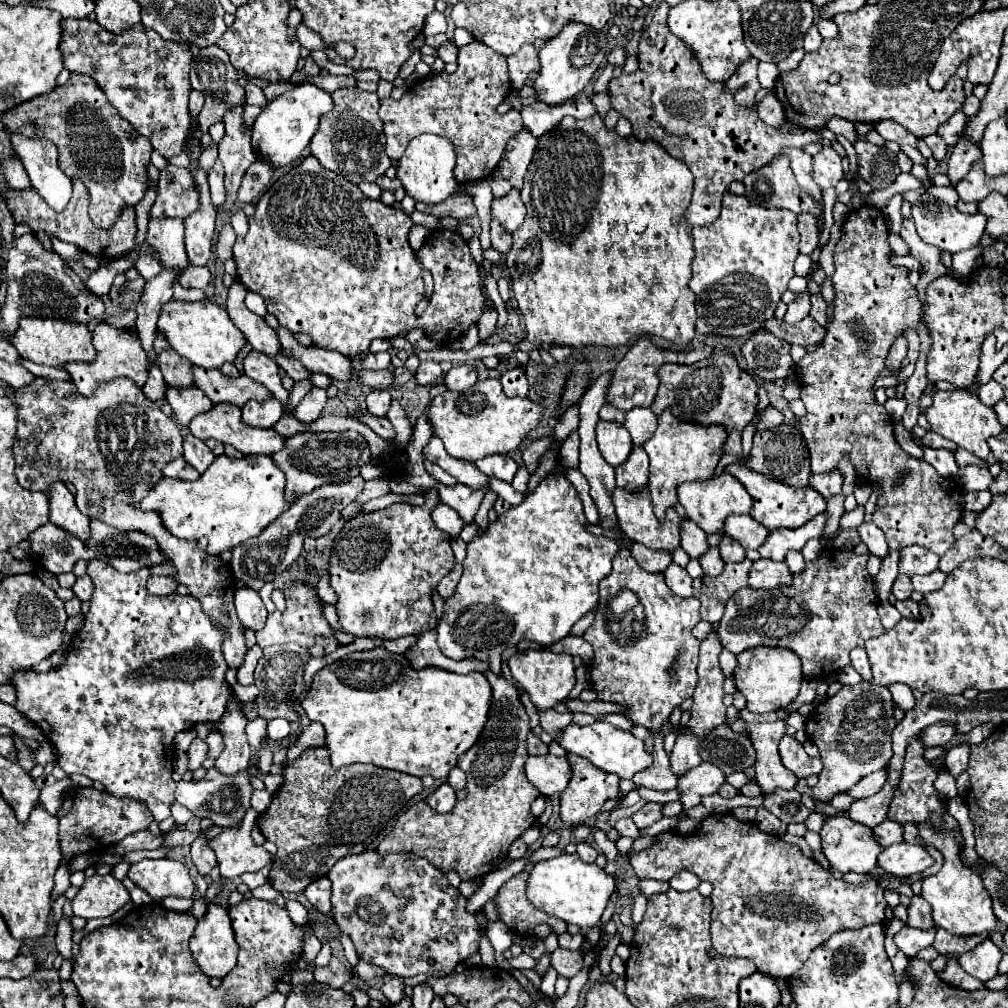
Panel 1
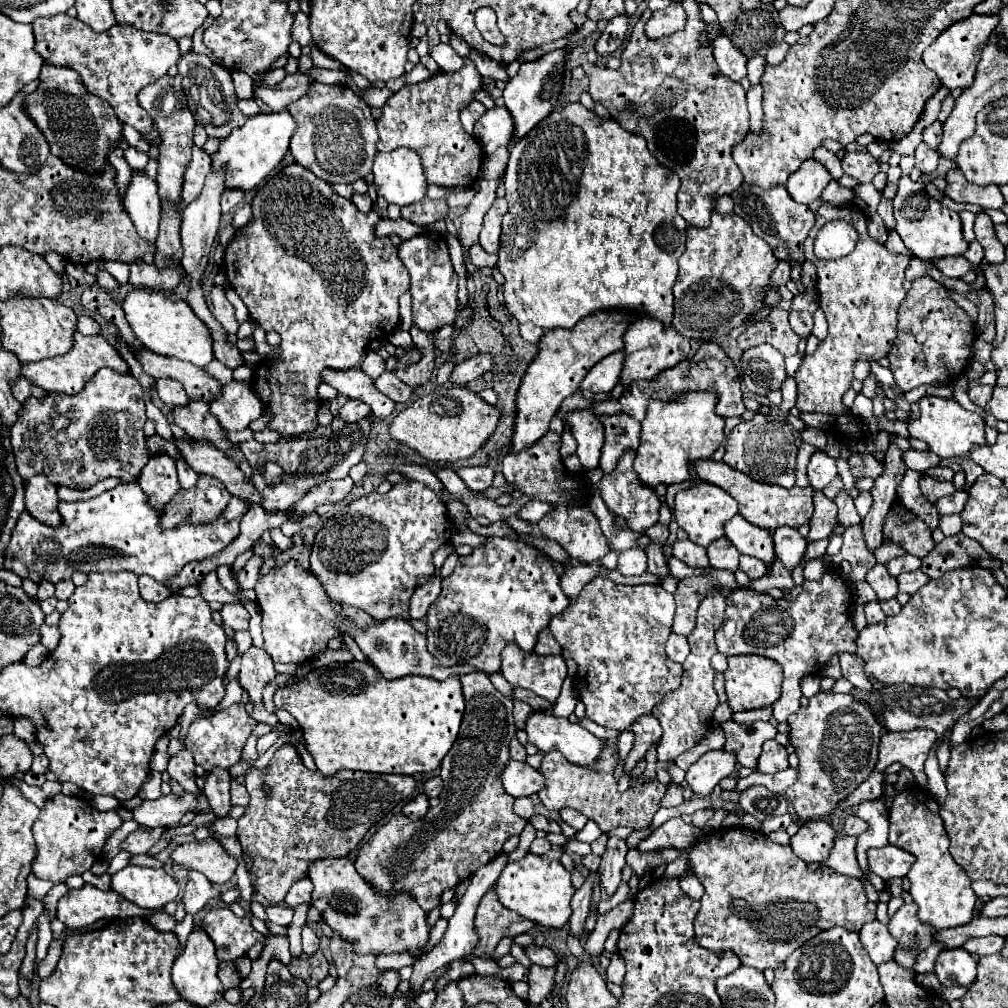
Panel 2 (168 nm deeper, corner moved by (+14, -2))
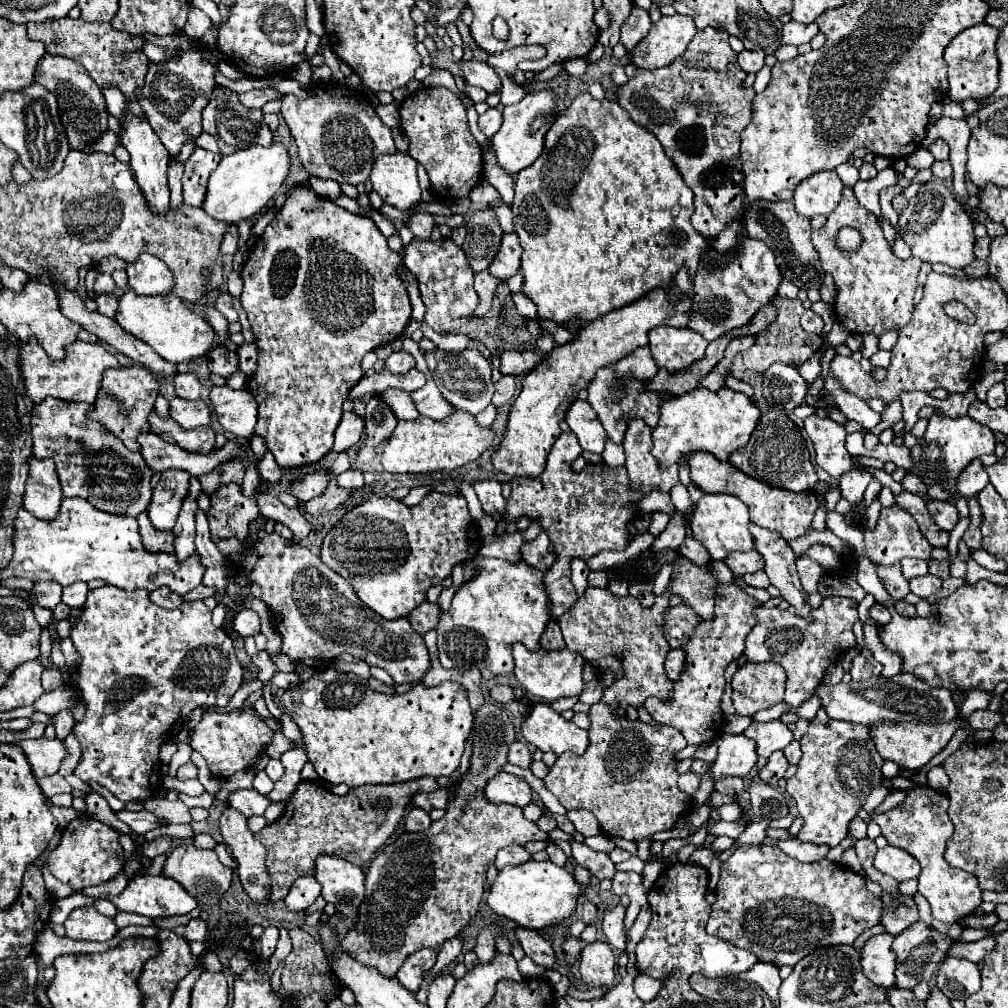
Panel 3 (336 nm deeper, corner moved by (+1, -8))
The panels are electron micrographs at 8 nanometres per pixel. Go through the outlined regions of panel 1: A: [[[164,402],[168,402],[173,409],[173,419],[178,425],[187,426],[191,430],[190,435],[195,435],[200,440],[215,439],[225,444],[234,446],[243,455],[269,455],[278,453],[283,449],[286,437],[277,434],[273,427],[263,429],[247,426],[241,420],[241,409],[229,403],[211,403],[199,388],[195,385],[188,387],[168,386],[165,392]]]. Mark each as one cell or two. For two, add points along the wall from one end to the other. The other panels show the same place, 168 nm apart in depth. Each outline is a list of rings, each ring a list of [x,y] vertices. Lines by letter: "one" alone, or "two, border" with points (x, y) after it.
A: two, border (213, 403), (209, 409), (195, 415), (190, 420), (189, 426)

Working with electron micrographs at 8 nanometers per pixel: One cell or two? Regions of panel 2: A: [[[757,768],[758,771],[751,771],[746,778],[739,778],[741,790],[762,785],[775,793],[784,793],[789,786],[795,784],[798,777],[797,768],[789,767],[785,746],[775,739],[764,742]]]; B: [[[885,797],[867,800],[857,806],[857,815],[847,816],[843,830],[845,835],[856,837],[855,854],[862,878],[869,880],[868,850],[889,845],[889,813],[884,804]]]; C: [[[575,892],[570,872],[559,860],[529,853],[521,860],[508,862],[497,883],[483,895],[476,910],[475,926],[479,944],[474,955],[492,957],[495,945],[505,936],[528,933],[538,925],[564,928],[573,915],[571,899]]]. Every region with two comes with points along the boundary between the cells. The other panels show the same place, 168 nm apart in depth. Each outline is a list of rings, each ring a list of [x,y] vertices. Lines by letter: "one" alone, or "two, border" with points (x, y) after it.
A: two, border (789, 767), (773, 773), (757, 771)
B: two, border (855, 815), (858, 815), (868, 824), (867, 829), (856, 837)
C: two, border (494, 887), (493, 890), (497, 898), (509, 910), (531, 919), (537, 925)

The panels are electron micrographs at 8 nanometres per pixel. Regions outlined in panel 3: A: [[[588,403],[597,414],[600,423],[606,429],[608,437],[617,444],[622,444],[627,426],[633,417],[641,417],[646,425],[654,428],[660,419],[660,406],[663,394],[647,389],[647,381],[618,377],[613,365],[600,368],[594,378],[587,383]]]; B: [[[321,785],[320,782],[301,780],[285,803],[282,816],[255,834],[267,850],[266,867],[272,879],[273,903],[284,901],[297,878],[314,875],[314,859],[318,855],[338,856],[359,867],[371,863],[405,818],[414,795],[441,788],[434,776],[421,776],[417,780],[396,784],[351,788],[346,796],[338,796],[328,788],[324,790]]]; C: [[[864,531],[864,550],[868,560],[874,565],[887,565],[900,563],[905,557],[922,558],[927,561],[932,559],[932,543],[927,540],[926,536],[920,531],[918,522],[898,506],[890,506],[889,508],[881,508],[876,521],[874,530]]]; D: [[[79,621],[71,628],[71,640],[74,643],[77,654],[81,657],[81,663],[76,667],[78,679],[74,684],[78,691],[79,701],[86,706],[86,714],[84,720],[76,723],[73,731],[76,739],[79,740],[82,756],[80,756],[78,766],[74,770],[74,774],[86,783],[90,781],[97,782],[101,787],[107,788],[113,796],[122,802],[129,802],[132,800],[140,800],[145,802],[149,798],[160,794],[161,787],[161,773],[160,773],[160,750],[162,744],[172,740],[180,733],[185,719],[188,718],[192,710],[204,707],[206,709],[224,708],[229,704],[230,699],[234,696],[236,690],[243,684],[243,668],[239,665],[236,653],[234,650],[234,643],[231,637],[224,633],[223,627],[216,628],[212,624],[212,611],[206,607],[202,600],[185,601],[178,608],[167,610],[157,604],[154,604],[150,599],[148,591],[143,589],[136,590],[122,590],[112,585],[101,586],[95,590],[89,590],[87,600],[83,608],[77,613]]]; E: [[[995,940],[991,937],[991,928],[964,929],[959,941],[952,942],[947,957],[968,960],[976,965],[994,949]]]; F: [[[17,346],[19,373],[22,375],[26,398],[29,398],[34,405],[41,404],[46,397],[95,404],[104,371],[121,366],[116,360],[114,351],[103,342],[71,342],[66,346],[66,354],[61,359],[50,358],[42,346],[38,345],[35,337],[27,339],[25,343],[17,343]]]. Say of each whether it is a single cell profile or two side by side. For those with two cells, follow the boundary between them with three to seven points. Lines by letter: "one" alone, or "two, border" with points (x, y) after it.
A: one
B: one
C: one
D: one
E: two, border (990, 937), (984, 936), (972, 941), (959, 941)
F: one

